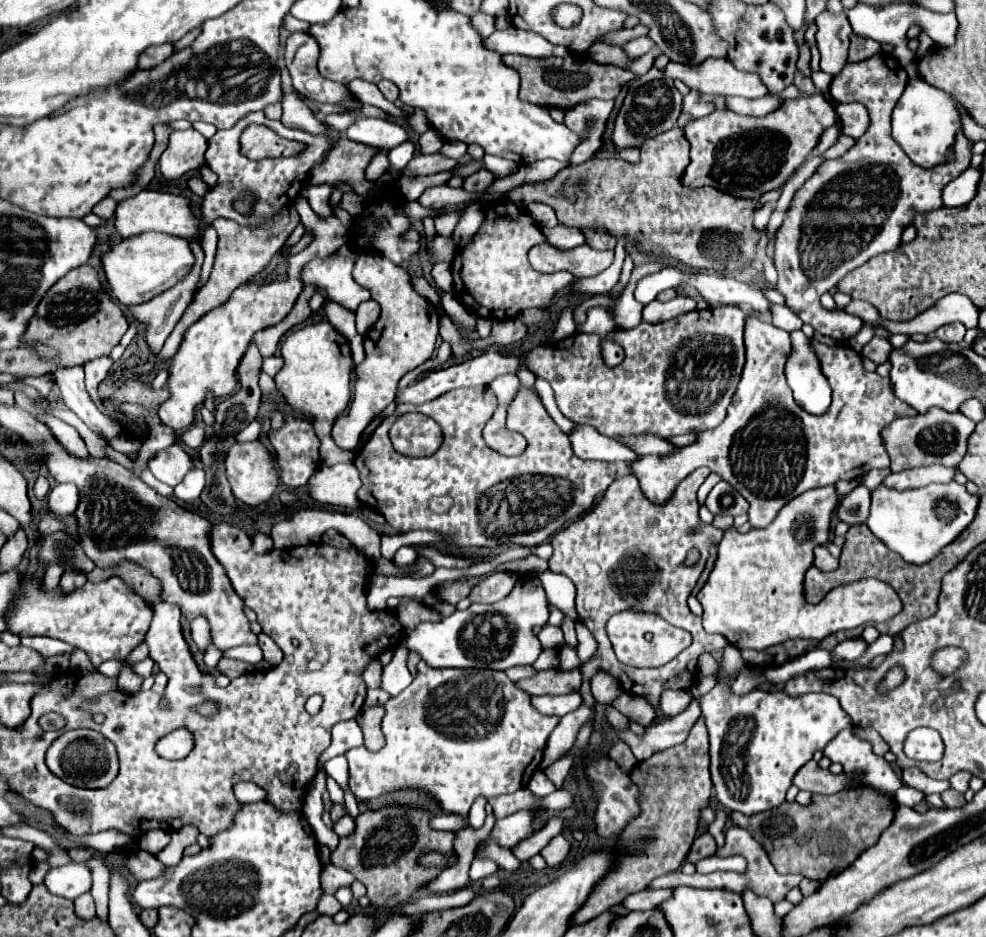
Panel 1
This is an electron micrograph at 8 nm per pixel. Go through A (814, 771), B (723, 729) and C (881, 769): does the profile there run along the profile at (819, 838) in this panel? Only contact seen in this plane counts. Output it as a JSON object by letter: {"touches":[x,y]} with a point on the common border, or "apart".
{"A":{"touches":[829,794]},"B":{"touches":[758,812]},"C":{"touches":[877,789]}}

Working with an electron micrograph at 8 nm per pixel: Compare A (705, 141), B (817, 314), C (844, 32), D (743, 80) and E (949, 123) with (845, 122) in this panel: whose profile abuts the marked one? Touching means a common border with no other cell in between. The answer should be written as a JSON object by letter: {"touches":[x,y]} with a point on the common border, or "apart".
{"A":{"touches":[835,113]},"B":{"touches":[863,108]},"C":"apart","D":"apart","E":"apart"}

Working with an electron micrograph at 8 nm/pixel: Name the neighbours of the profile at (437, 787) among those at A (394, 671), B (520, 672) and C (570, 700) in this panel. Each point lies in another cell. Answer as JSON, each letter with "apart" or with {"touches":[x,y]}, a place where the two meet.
{"A":{"touches":[403,689]},"B":{"touches":[509,677]},"C":{"touches":[540,711]}}

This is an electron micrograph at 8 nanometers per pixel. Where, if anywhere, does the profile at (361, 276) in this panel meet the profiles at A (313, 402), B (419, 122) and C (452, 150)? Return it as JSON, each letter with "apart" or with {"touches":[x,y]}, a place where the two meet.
{"A":{"touches":[341,414]},"B":"apart","C":"apart"}

